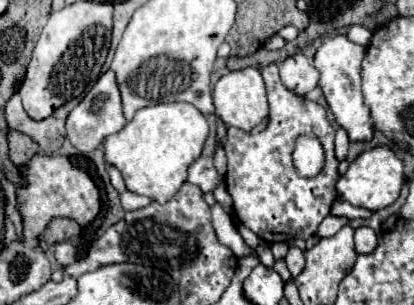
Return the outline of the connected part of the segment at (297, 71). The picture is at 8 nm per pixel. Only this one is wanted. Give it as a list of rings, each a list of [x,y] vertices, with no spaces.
[[[297,52],[295,56],[289,56],[285,62],[281,62],[279,72],[281,72],[283,86],[297,96],[307,94],[319,82],[319,72],[315,70],[313,62],[309,58],[305,58],[301,52]]]

